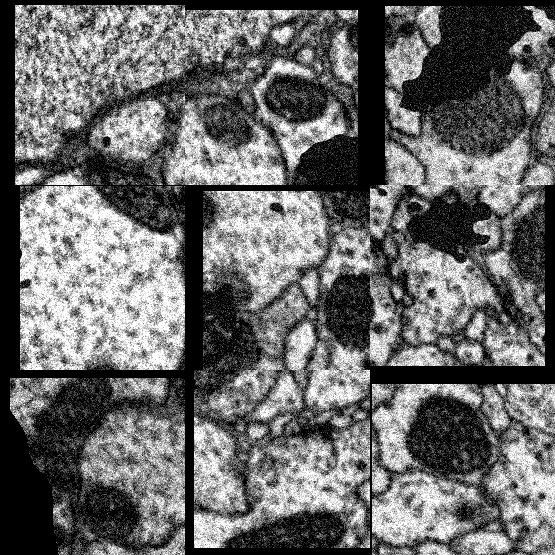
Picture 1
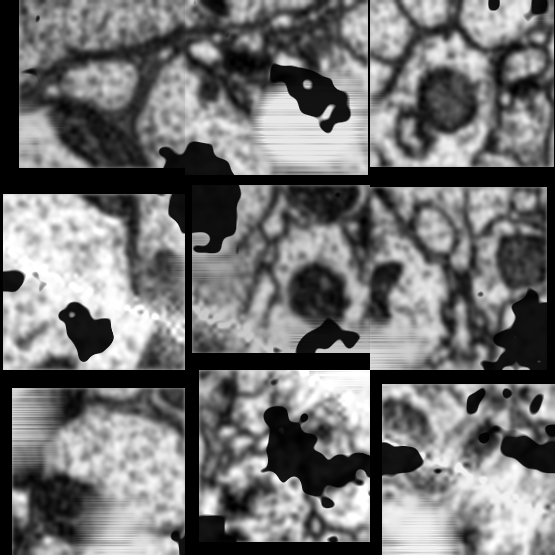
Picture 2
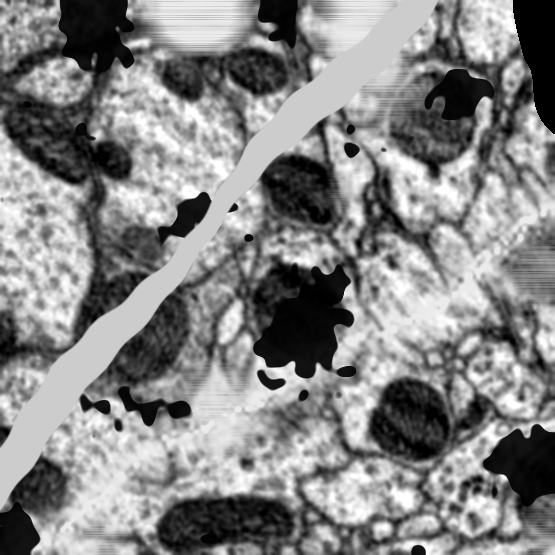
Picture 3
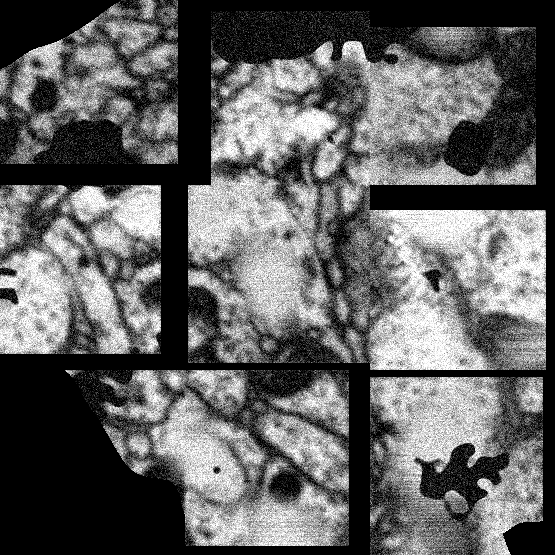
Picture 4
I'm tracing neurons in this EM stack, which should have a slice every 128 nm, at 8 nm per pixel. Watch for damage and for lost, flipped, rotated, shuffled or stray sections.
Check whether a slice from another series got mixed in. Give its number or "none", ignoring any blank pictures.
none

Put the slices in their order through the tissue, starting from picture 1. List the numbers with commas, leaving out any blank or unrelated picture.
1, 3, 2, 4

